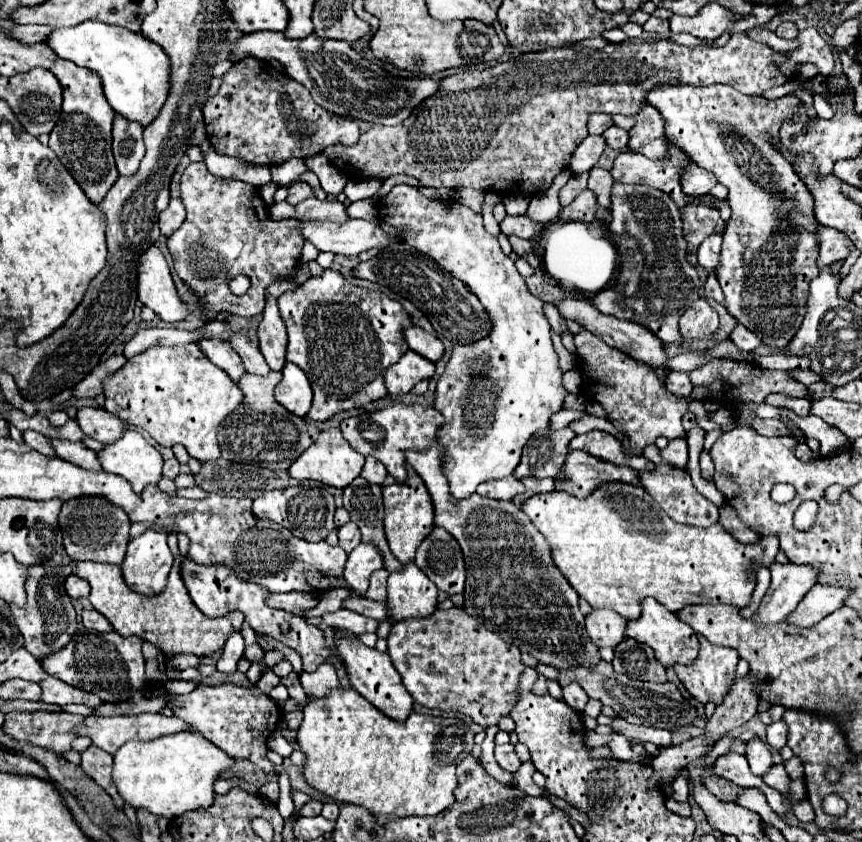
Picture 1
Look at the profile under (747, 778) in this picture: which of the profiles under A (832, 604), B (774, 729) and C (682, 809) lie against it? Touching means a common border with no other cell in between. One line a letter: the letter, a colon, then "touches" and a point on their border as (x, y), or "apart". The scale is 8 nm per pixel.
A: apart
B: apart
C: apart

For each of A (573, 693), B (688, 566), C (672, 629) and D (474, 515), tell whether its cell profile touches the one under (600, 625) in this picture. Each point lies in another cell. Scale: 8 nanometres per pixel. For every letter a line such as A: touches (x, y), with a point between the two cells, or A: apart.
A: apart
B: touches (613, 611)
C: touches (624, 629)
D: touches (589, 635)

